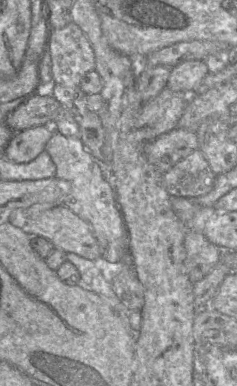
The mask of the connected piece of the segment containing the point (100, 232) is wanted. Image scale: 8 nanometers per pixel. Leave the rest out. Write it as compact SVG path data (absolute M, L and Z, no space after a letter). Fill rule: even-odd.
M55 132L49 139L45 151L56 166L55 177L66 180L71 185L70 193L63 205L91 226L96 239L103 248L104 260L109 263L123 261L127 252L126 228L114 188L104 179L97 161L86 150L79 138L66 137L59 132Z

